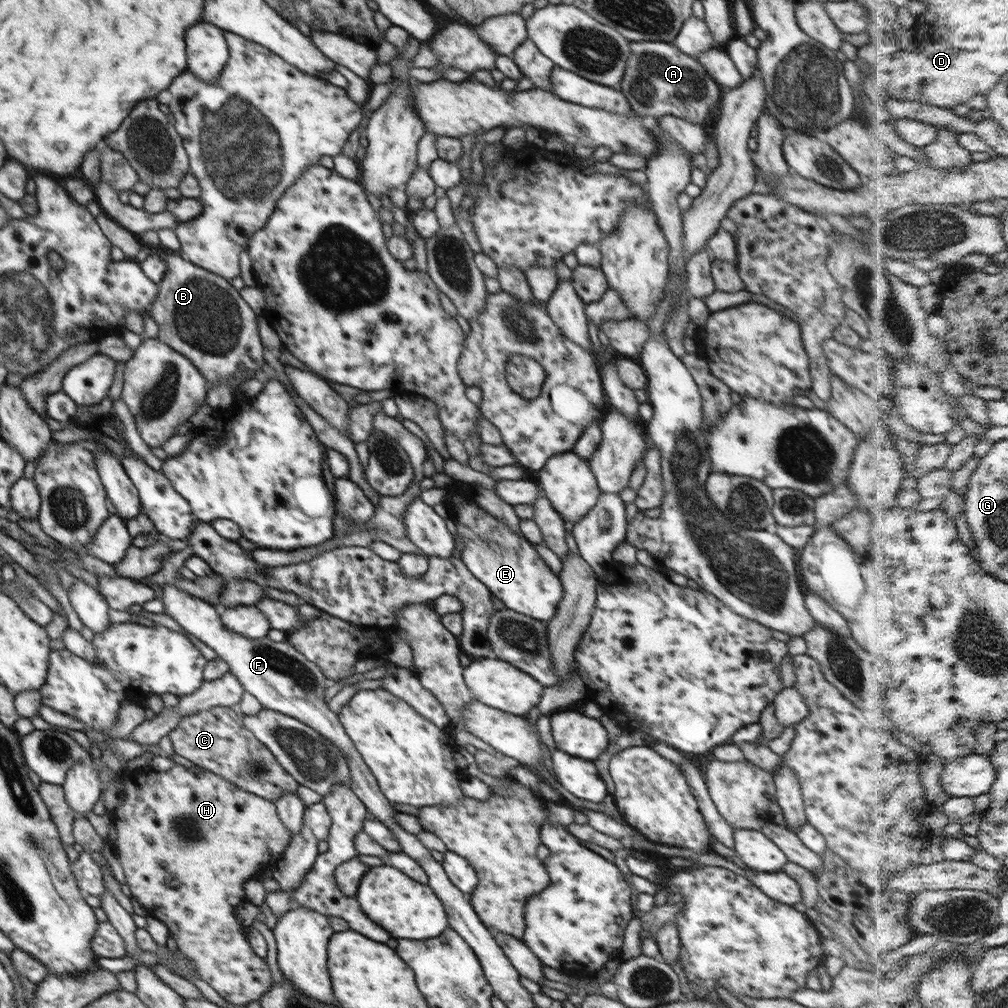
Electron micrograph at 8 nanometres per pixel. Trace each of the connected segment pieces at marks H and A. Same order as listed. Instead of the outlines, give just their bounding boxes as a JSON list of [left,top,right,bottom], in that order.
[[111,765,291,1006],[619,41,722,125]]

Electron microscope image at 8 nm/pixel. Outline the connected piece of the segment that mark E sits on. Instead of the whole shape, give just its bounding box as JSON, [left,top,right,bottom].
[445,482,564,621]

